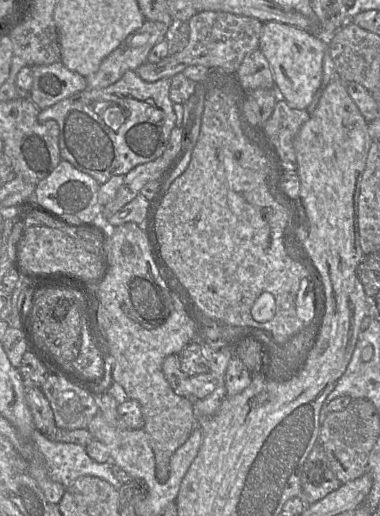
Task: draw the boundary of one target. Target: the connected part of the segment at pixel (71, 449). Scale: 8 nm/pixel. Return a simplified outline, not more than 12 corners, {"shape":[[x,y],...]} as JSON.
{"shape":[[32,440],[51,479],[64,487],[80,476],[99,477],[117,490],[112,461],[94,461],[82,445]]}

